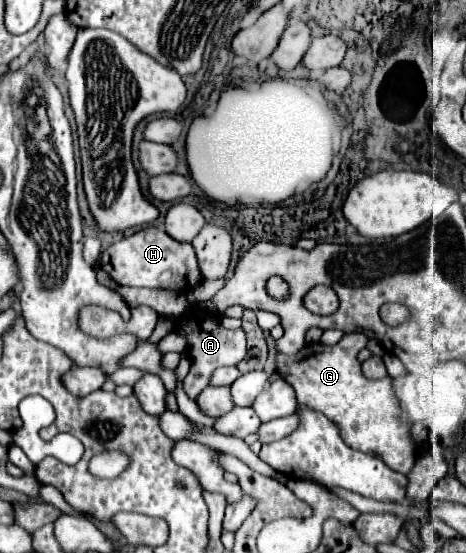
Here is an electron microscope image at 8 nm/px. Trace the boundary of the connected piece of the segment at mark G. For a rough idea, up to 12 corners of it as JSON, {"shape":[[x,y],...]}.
{"shape":[[363,334],[277,354],[299,404],[395,472],[415,464],[391,386],[367,380]]}

